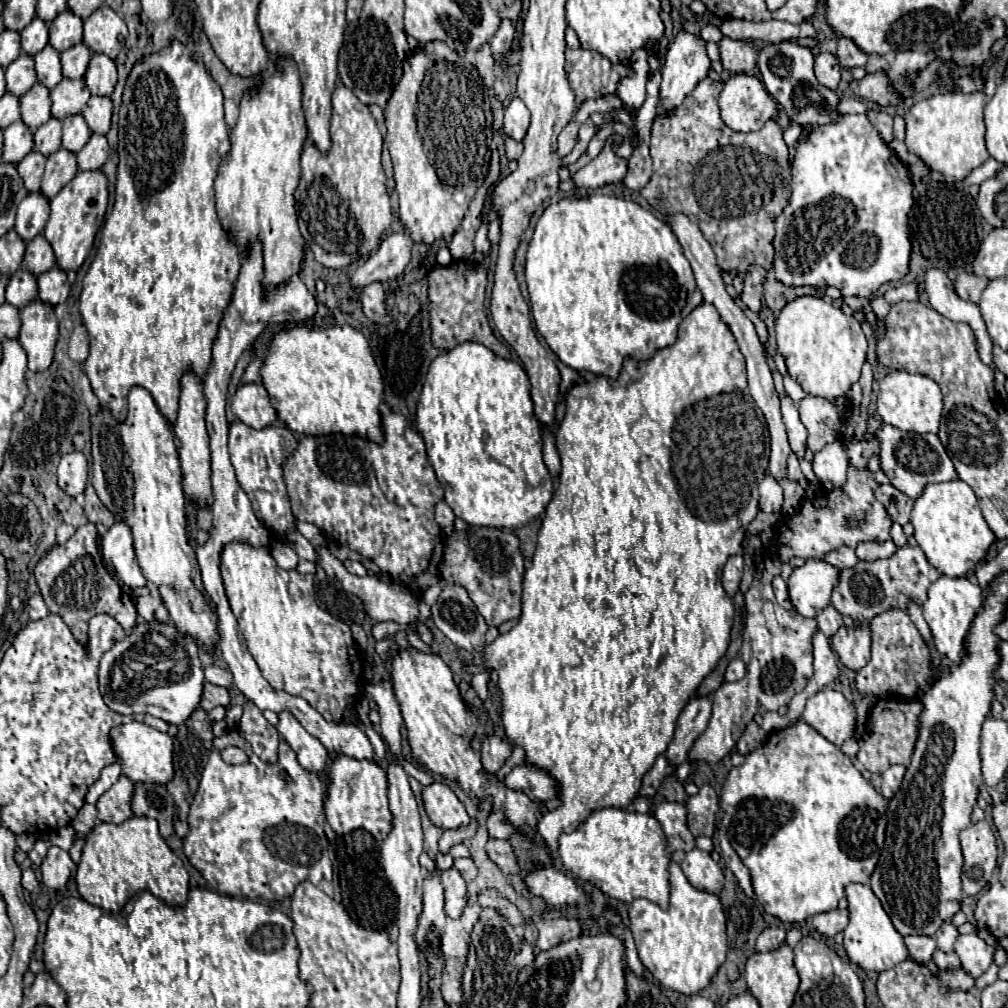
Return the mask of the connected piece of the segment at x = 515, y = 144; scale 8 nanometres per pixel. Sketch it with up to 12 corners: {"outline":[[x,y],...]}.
{"outline":[[504,136],[508,160],[518,160],[522,142]]}

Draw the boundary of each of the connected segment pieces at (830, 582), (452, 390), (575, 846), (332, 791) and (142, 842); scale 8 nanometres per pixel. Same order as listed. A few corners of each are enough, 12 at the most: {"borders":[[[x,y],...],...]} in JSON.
{"borders":[[[826,560],[794,568],[796,612],[814,618],[830,604],[840,570]],[[478,342],[416,411],[446,502],[522,528],[554,494],[530,380]],[[596,810],[554,860],[626,904],[668,910],[668,840],[652,814]],[[340,754],[324,814],[336,834],[392,830],[386,768]],[[152,818],[98,824],[80,896],[120,912],[140,890],[176,908],[188,872]]]}

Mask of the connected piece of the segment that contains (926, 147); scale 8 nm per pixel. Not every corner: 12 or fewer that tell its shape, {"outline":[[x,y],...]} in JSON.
{"outline":[[984,92],[934,94],[904,114],[906,148],[964,180],[990,154]]}

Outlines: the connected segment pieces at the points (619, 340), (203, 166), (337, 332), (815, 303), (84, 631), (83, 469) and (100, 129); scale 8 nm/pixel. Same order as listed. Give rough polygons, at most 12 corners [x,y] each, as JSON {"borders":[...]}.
{"borders":[[[614,195],[550,204],[536,328],[578,372],[672,346],[702,304],[668,222]],[[180,42],[126,80],[84,374],[174,424],[240,248],[222,92]],[[352,326],[274,336],[260,368],[306,436],[382,444],[382,374]],[[800,296],[776,318],[788,374],[808,396],[844,396],[868,348],[834,304]],[[94,524],[34,568],[48,610],[88,640],[88,618],[138,616],[104,568]],[[82,452],[64,454],[58,486],[76,496],[84,492],[88,462]],[[92,96],[84,114],[92,132],[108,134],[110,96]]]}

